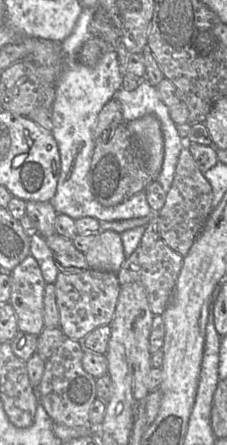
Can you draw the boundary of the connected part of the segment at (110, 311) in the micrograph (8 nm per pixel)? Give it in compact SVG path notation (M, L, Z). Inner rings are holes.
M90 268L77 274L59 272L54 285L56 303L60 313L59 327L67 338L81 341L92 330L99 326L109 325L111 323L121 287L116 273L98 271Z

